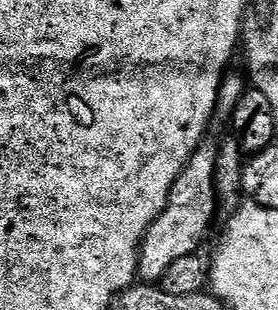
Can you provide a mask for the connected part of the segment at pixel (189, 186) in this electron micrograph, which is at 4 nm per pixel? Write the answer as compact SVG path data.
M215 144L199 145L194 155L182 167L178 179L168 196L166 207L158 219L144 232L144 242L140 245L140 268L138 277L144 283L159 283L166 275L170 263L183 259L185 255L201 252L204 240L212 229L212 216L218 213L216 195L216 155Z

